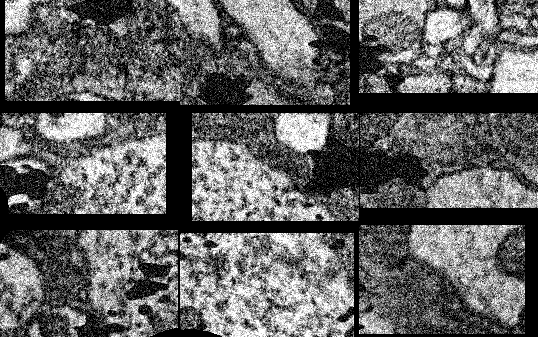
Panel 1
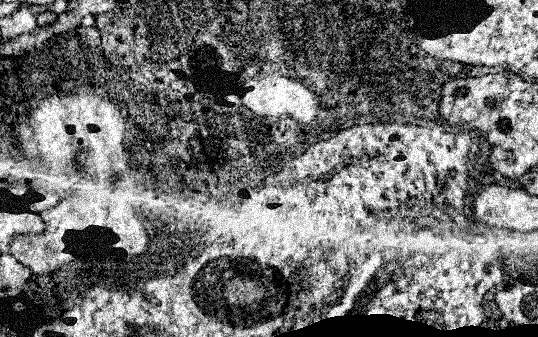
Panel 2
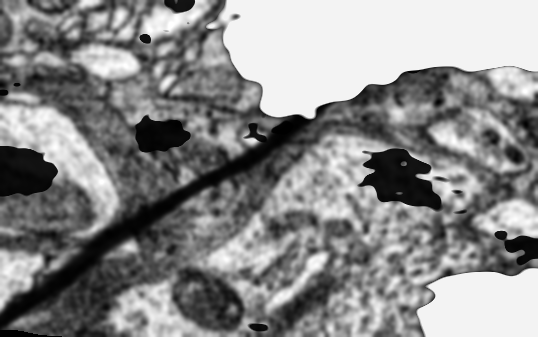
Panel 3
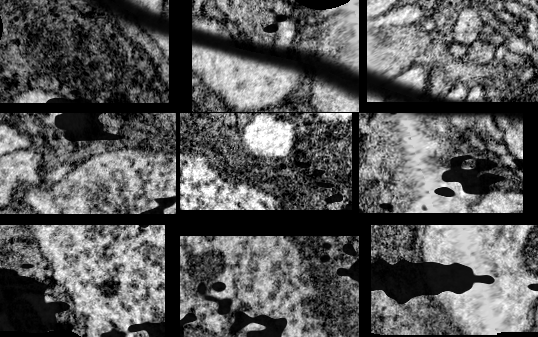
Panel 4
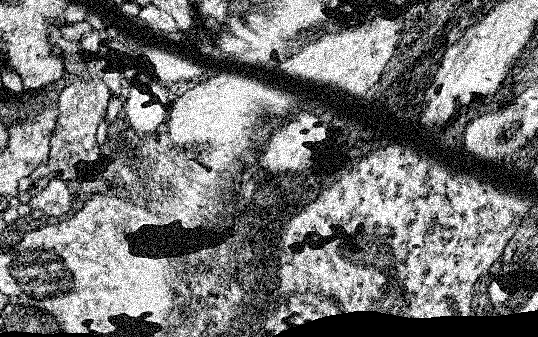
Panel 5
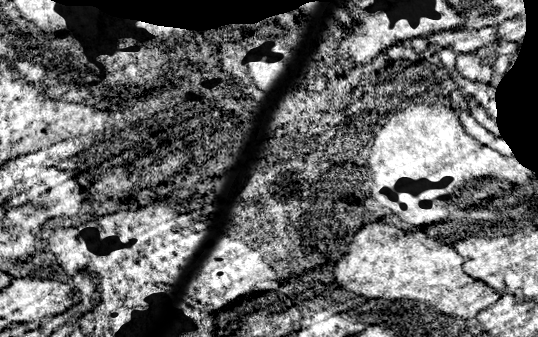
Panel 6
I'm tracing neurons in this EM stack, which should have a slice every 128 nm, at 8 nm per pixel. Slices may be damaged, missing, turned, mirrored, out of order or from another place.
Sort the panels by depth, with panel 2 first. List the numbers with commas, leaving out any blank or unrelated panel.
2, 6, 3, 1, 4, 5

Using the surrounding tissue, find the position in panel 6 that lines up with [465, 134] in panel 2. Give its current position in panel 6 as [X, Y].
[71, 226]

